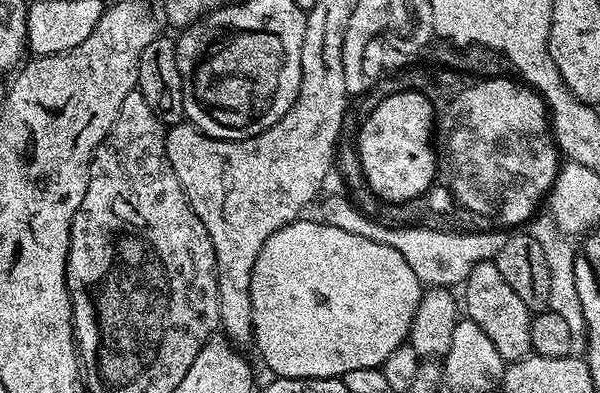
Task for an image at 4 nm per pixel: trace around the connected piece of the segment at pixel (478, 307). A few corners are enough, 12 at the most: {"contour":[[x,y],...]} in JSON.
{"contour":[[481,262],[465,280],[465,317],[503,363],[528,357],[532,311]]}

